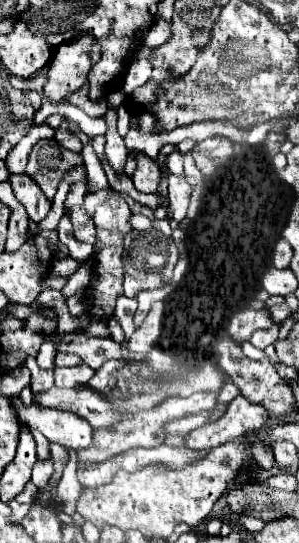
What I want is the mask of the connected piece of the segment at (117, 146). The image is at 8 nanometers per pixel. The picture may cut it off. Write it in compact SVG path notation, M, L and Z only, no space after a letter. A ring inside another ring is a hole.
M108 109L106 117L106 155L108 155L108 163L114 167L116 173L124 173L124 163L126 163L126 145L124 139L118 135L116 131L116 111Z

